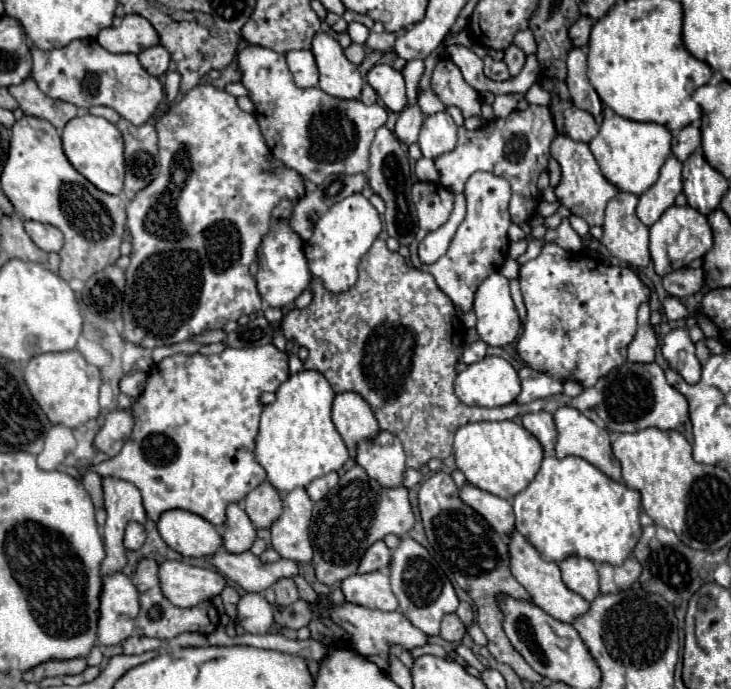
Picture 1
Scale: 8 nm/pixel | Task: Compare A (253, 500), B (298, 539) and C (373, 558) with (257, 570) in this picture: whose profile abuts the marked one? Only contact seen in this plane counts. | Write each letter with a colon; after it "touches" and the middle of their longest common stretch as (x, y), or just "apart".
A: apart
B: touches (290, 559)
C: apart

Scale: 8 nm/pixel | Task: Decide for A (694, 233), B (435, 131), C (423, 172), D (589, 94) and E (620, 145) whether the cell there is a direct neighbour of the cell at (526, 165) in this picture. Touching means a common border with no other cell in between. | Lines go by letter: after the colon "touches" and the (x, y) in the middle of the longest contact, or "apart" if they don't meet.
A: apart
B: touches (453, 148)
C: touches (436, 170)
D: apart
E: apart

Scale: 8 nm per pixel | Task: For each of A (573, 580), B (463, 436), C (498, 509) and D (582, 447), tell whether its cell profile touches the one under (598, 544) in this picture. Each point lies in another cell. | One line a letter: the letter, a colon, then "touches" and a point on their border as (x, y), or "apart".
A: touches (579, 557)
B: touches (527, 484)
C: touches (514, 514)
D: touches (589, 463)

